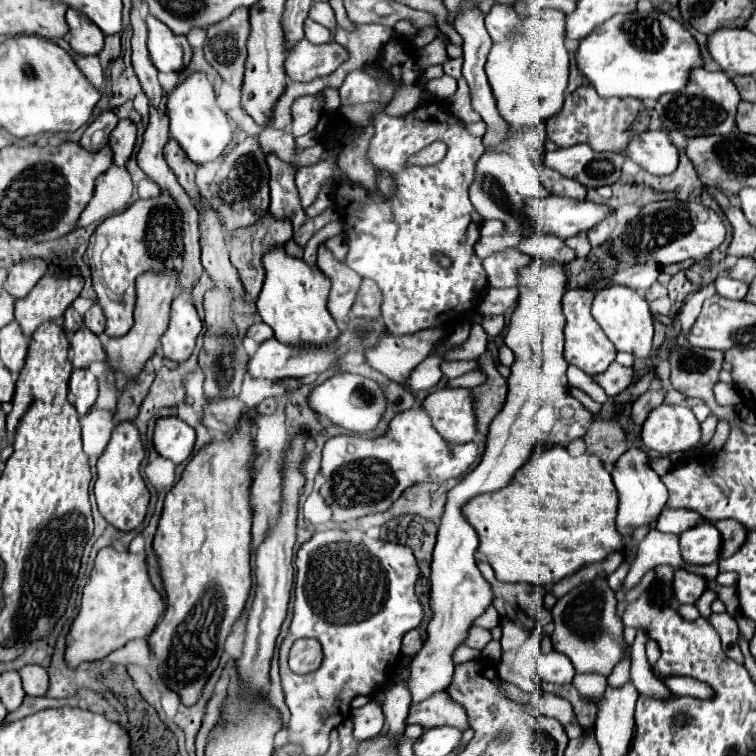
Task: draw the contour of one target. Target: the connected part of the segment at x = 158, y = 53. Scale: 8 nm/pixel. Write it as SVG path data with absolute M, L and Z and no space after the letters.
M152 14L146 16L148 26L148 54L160 72L180 72L192 58L186 36L174 34Z

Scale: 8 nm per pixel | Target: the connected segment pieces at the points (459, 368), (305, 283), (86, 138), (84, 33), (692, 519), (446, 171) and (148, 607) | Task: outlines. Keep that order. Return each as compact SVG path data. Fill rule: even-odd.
M452 360L452 362L442 364L442 372L446 378L458 378L474 370L480 370L480 364L476 360Z
M284 246L270 248L264 254L264 268L266 268L266 280L256 300L256 306L262 322L266 322L274 330L274 336L280 342L292 346L328 344L336 340L336 334L340 334L340 330L326 308L330 292L328 276L318 268L308 266L302 258L286 254Z
M104 110L98 114L98 118L84 130L80 144L86 150L96 152L109 142L110 132L118 124L118 118L112 110Z
M68 8L66 22L70 26L70 48L76 54L86 56L98 54L102 50L104 34L100 32L100 28L96 28L96 24L92 24L92 20L88 20L88 16Z
M664 508L658 522L656 522L656 528L662 532L680 534L680 532L684 532L684 528L692 528L696 524L700 524L700 516L696 516L696 512Z
M436 102L422 104L420 108L408 112L406 116L392 118L384 110L374 120L376 136L370 144L370 160L378 170L392 170L398 176L398 190L392 198L382 198L380 192L366 190L352 182L340 182L336 188L336 204L344 216L344 232L350 240L350 252L346 254L346 264L356 270L362 278L372 278L382 292L382 316L386 328L392 336L414 334L426 328L436 328L456 321L460 312L476 304L482 286L486 286L488 276L482 268L482 260L474 254L474 244L480 238L480 214L474 210L468 198L468 186L474 180L474 168L480 154L484 154L482 138L468 134L462 120L458 120L446 108L438 108ZM442 140L448 146L444 160L432 166L406 166L406 160L420 152L424 146ZM434 252L442 252L452 260L452 268L442 268Z
M102 548L94 560L90 578L82 590L78 616L70 626L72 640L66 644L64 650L64 660L68 668L76 668L80 662L86 660L106 658L112 650L122 648L128 640L150 636L162 612L164 602L148 578L144 554Z

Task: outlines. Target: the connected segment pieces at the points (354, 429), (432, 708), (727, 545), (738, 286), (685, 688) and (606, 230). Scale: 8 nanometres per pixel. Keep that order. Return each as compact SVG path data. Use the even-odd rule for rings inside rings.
M336 374L328 378L324 384L320 384L318 388L314 388L314 392L310 394L310 406L322 418L328 418L332 424L342 426L352 434L364 434L376 428L378 420L384 414L386 398L374 380L368 380L356 374Z
M436 692L432 698L414 704L408 714L408 724L422 724L424 728L438 728L438 726L454 726L460 732L468 730L468 716L466 710L454 702L446 692Z
M720 520L714 524L718 532L722 534L722 546L720 546L720 560L730 558L734 552L740 550L740 546L746 540L746 530L736 520Z
M718 276L714 280L714 286L716 286L716 292L720 292L722 296L728 296L728 298L734 298L734 300L742 300L750 288L746 282L734 280L730 276Z
M666 676L666 678L662 678L662 682L676 696L692 696L692 698L702 698L702 700L714 696L714 692L708 684L704 684L696 678L690 678L690 676Z
M612 210L602 222L598 222L598 224L588 232L590 244L592 244L592 246L600 246L600 244L608 242L614 228L616 228L616 214L614 214L614 210Z

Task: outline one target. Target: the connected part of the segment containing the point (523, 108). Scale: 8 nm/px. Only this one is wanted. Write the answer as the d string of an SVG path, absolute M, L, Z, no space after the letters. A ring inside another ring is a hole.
M494 4L486 14L486 30L494 44L484 70L498 114L508 122L512 132L534 128L538 122L556 116L564 104L568 84L564 26L564 12L560 10L544 10L540 16L520 16L512 6Z

